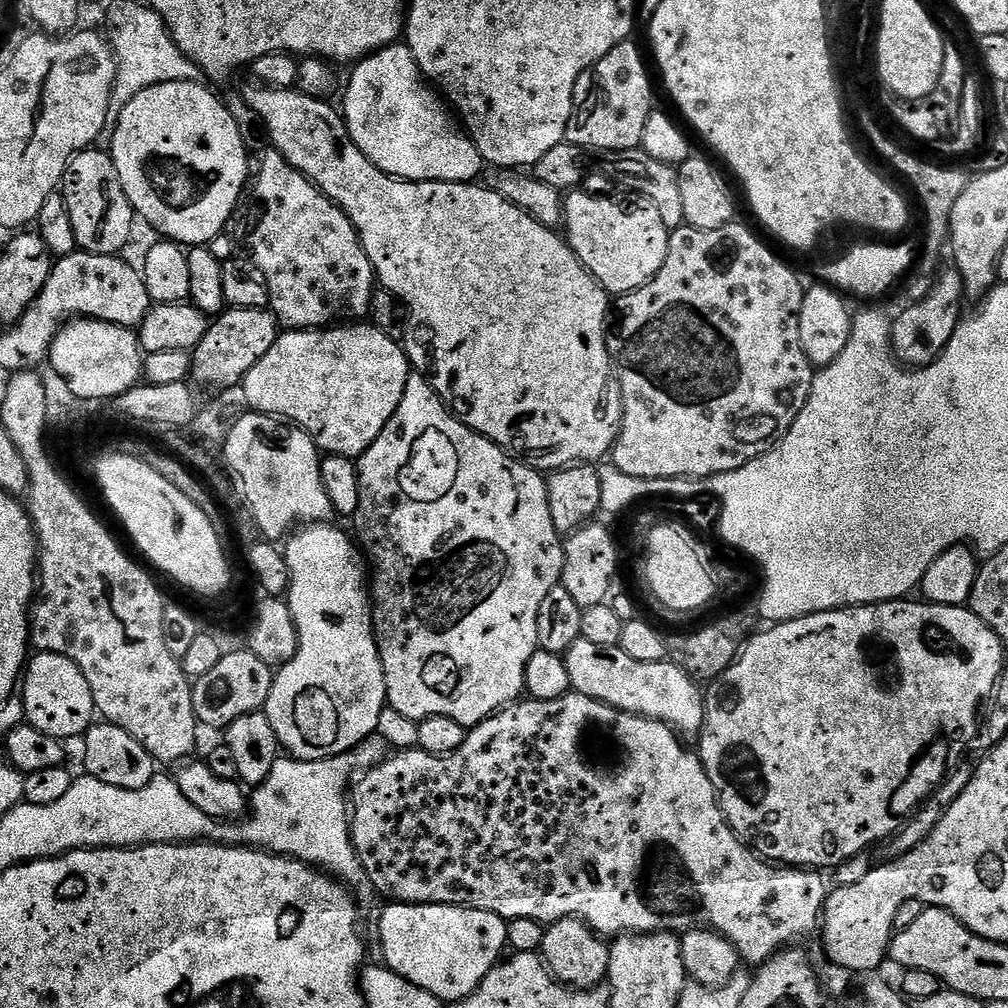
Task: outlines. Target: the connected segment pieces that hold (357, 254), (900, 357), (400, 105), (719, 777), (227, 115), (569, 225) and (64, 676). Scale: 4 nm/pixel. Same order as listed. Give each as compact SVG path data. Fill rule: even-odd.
M268 150L268 153L260 160L260 169L255 169L254 184L256 180L256 200L260 203L260 221L252 228L252 233L248 236L248 252L252 255L251 263L266 278L266 286L268 287L268 308L276 318L277 325L284 330L323 330L329 326L335 325L343 316L352 315L352 318L364 318L369 315L372 306L372 293L377 287L378 281L376 273L372 270L372 263L366 258L366 254L360 245L360 239L356 234L356 228L353 227L344 211L333 203L332 200L326 198L322 193L309 182L305 176L298 170L294 170L280 152Z
M941 271L935 277L930 294L926 294L926 298L922 298L922 302L904 306L904 309L897 314L896 320L894 316L891 321L892 355L901 365L912 368L923 368L926 364L934 363L950 342L954 330L965 315L964 303L966 303L964 283L959 272Z
M397 42L387 48L379 48L365 56L352 70L348 89L344 92L344 124L354 146L358 146L370 163L378 166L378 170L398 180L437 180L443 184L470 184L485 171L484 159L478 154L474 142L450 115L445 101L430 87L407 43Z
M905 598L902 600L890 600L886 604L874 604L871 605L870 610L857 610L855 607L849 606L847 608L837 608L831 612L811 612L808 616L799 616L796 620L785 620L783 622L773 623L768 626L765 632L757 631L755 634L749 636L748 641L744 644L744 647L740 649L740 654L737 656L734 663L728 667L730 670L736 668L736 672L742 672L750 676L750 682L748 682L748 688L744 692L744 700L740 703L740 712L756 712L756 714L712 714L712 712L704 712L704 727L700 729L700 734L698 737L698 743L700 743L700 748L698 747L698 755L702 766L706 770L706 774L710 778L710 782L714 786L716 791L716 798L720 801L720 808L724 811L724 817L728 820L728 825L736 831L736 835L739 836L749 848L755 850L763 859L769 862L779 862L784 866L799 866L805 870L825 870L824 868L829 868L829 870L835 870L840 864L847 863L848 860L852 860L859 857L861 854L867 853L868 847L873 844L873 846L879 845L881 842L887 841L889 838L896 835L902 827L902 821L898 817L890 816L892 812L892 804L894 804L894 796L900 788L900 784L918 768L918 764L922 764L924 768L924 758L928 758L928 754L932 752L934 748L934 742L948 742L955 752L959 753L961 749L965 746L971 745L973 737L976 736L978 732L978 718L976 720L976 711L980 708L980 700L986 699L986 701L993 695L996 689L997 680L1000 677L1001 672L1006 667L1006 661L1004 661L1004 652L1006 652L1006 646L998 638L998 634L994 634L994 630L990 630L990 626L986 626L986 622L982 622L982 618L978 618L978 614L974 614L972 609L967 606L946 606L945 604L929 604L927 602L921 602L919 599L912 600L916 598ZM876 616L892 616L892 656L896 659L896 668L900 673L896 676L896 681L893 684L883 684L880 681L880 676L875 672L872 664L868 661L868 656L864 650L864 640L868 640L876 632ZM762 662L764 662L764 674L766 674L766 680L762 682L760 680L760 672L762 672ZM776 670L776 680L770 682L770 676L772 672Z
M175 80L174 82L162 82L142 90L115 117L112 132L112 148L110 155L114 166L118 170L118 178L122 182L122 190L126 190L126 198L130 198L132 211L137 217L140 216L152 228L157 228L161 232L161 237L175 242L181 246L208 246L217 236L225 231L228 219L232 216L232 211L236 208L236 203L240 200L240 195L244 192L244 183L249 183L250 168L248 172L248 148L244 145L244 136L240 133L240 128L236 125L236 120L232 117L232 112L211 92L208 88L203 88L203 83L190 80Z
M569 191L562 200L562 228L573 254L609 294L627 294L650 282L666 262L670 235L658 210L650 202L619 204L584 191Z
M36 652L22 673L22 692L23 688L22 699L27 723L42 730L47 736L68 742L71 736L83 737L92 727L96 712L94 694L90 690L90 682L86 682L86 674L82 674L82 670L78 670L70 658L57 652Z

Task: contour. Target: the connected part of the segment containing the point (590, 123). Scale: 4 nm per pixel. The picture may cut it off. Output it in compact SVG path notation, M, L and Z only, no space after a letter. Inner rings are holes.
M635 43L614 46L606 58L580 75L574 86L570 122L564 135L567 143L585 150L597 148L600 154L640 148L642 130L646 130L646 118L654 111L654 104L652 80L639 50Z

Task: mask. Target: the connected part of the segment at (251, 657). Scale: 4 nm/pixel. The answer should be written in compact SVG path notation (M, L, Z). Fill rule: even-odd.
M225 651L222 662L210 670L210 674L202 674L200 680L192 685L192 705L197 721L208 728L223 730L234 718L242 718L242 714L261 711L272 689L273 669L268 667L262 658L253 652Z

